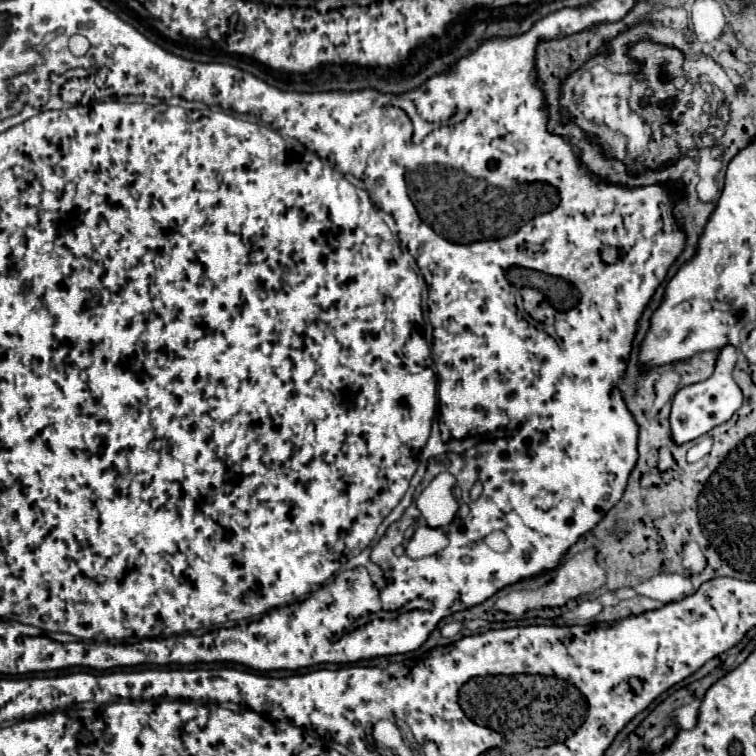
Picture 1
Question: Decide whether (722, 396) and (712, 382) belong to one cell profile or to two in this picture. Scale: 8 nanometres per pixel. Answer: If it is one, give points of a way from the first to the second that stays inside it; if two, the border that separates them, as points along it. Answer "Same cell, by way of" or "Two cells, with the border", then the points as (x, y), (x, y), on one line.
Same cell, by way of (718, 389)

